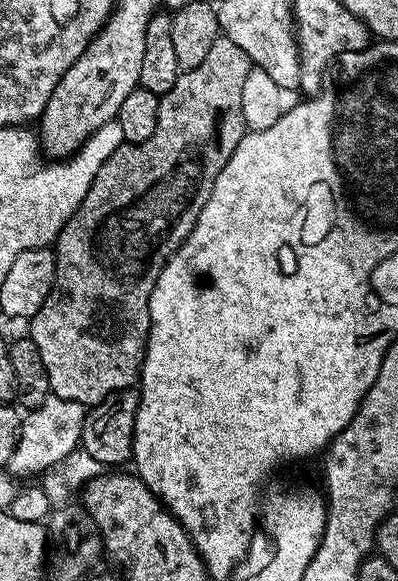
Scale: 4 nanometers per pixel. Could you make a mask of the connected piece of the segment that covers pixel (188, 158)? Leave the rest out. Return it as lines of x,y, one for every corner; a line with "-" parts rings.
223,37
214,41
210,45
210,53
206,53
206,61
198,65
198,69
181,71
180,76
174,81
174,89
170,93
160,96
158,105
158,125
150,137
141,143
120,144
110,157
98,169
98,177
94,177
94,185
90,193
78,205
78,209
66,221
66,225
61,229
60,235
56,238
54,250
56,252
56,279
52,283
50,293
46,301
38,309
38,313
33,315
27,324
27,334
38,345
38,354
42,356
42,365
46,365
46,377
48,378
48,390
55,398
66,401
78,401
85,405
95,405
106,397
110,397
119,391
126,391
137,386
140,377
140,367
144,363
144,350
148,344
148,334
150,333
150,293
154,293
154,285
158,281
158,273
167,265
168,258
173,255
186,241
186,237
194,229
198,221
198,213
202,213
202,205
210,197
210,189
214,189
214,181
218,173
230,161
234,149
242,141
246,134
244,118
242,117
242,84
246,82
246,73
253,67
253,63
248,59
246,53
232,41

